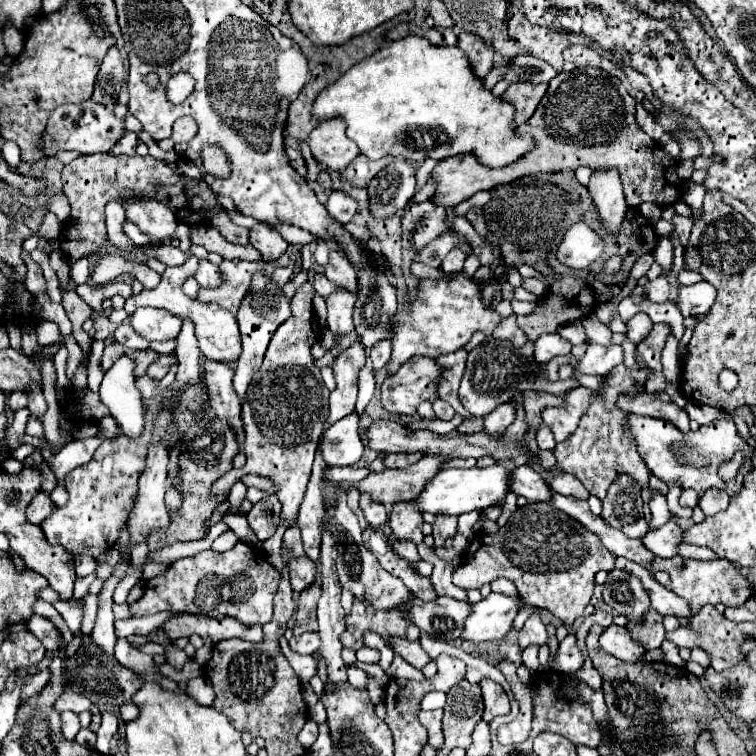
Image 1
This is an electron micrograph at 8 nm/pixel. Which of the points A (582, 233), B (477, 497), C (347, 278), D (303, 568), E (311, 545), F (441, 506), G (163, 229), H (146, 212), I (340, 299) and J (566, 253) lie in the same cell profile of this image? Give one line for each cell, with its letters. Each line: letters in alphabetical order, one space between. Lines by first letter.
A J
B F
C
D
E
G H
I

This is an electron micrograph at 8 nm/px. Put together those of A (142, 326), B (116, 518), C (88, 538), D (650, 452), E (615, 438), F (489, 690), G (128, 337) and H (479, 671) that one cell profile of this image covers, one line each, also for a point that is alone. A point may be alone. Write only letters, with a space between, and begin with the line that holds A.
A
B C
D
E
F
G
H

